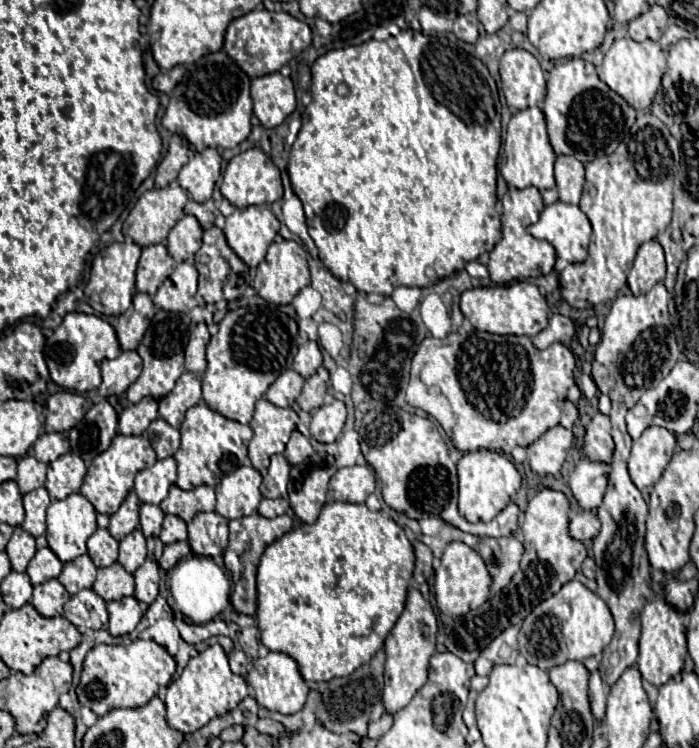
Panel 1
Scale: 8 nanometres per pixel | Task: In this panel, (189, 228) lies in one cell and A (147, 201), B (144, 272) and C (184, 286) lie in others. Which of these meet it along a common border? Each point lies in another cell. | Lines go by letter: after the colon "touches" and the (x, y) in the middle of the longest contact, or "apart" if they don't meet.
A: touches (172, 227)
B: touches (169, 253)
C: touches (184, 261)

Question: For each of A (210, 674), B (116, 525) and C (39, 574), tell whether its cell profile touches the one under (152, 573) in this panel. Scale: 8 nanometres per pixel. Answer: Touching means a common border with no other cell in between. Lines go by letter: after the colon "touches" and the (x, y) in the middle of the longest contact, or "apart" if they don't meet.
A: apart
B: apart
C: apart

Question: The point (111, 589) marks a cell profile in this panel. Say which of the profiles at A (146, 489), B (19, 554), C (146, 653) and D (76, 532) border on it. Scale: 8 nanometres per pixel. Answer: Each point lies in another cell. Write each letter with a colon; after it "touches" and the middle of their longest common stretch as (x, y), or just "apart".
A: apart
B: apart
C: apart
D: apart

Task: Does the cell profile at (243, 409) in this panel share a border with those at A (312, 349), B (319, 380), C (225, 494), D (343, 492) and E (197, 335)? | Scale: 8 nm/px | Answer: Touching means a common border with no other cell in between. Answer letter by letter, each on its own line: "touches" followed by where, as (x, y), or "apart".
A: touches (294, 358)
B: apart
C: apart
D: apart
E: touches (206, 356)

